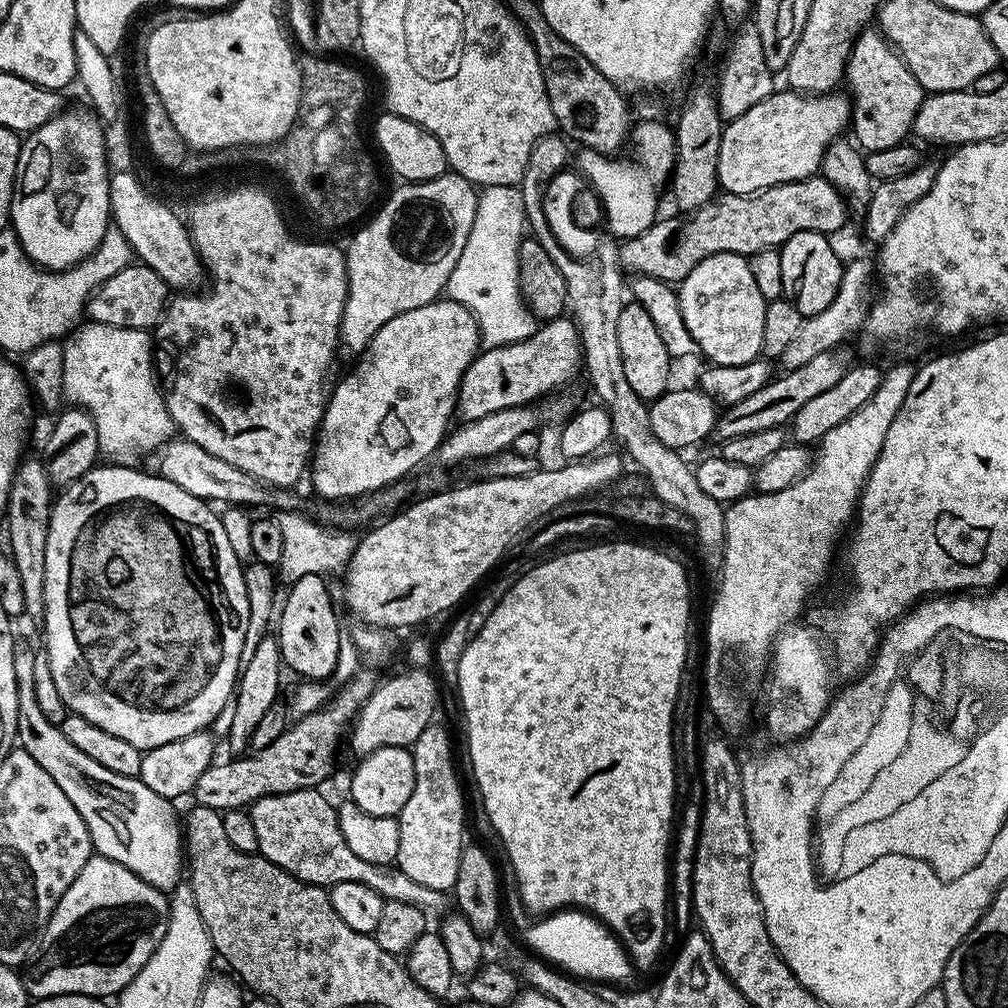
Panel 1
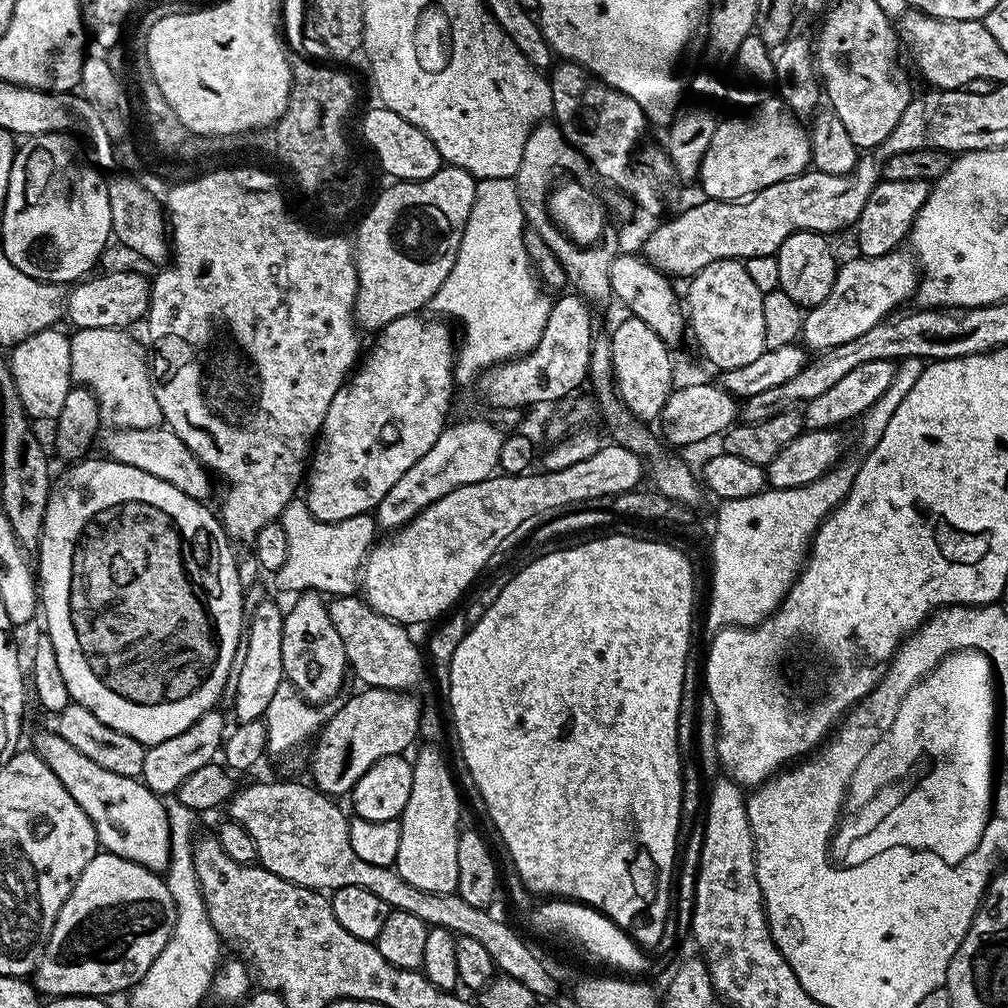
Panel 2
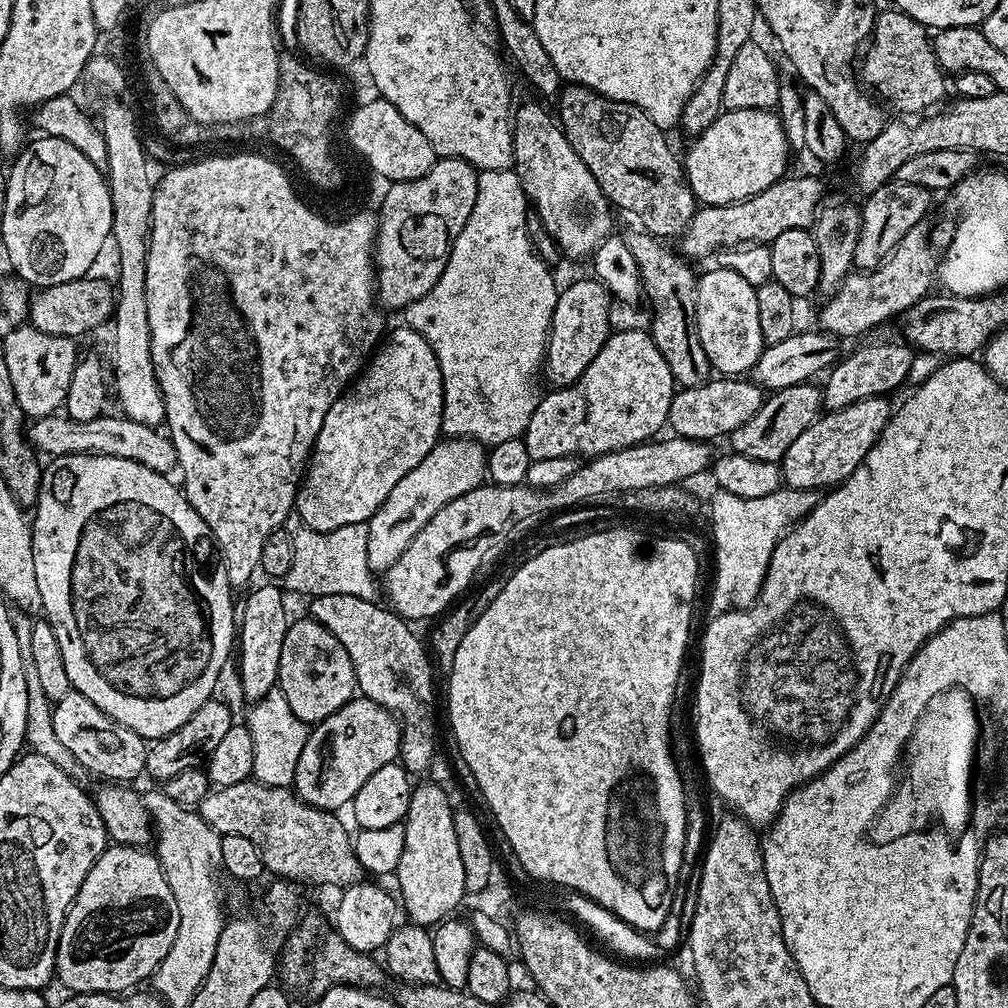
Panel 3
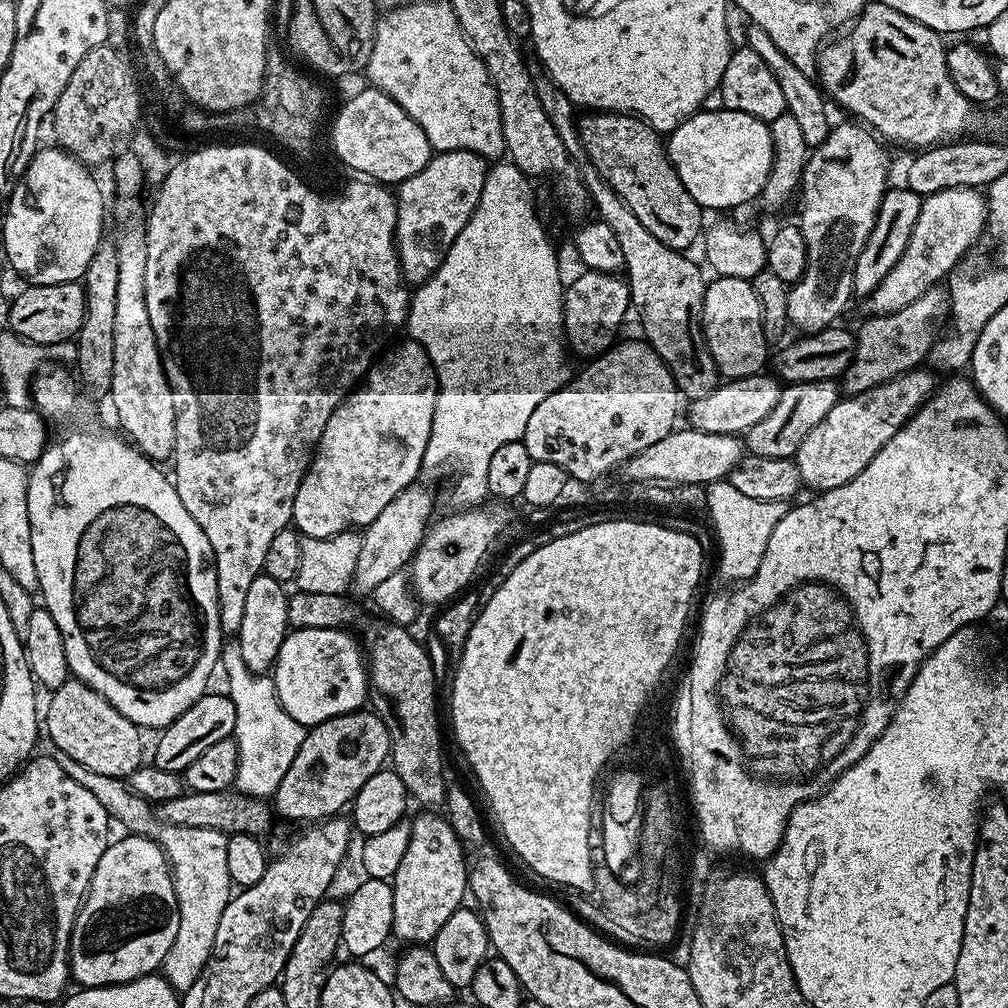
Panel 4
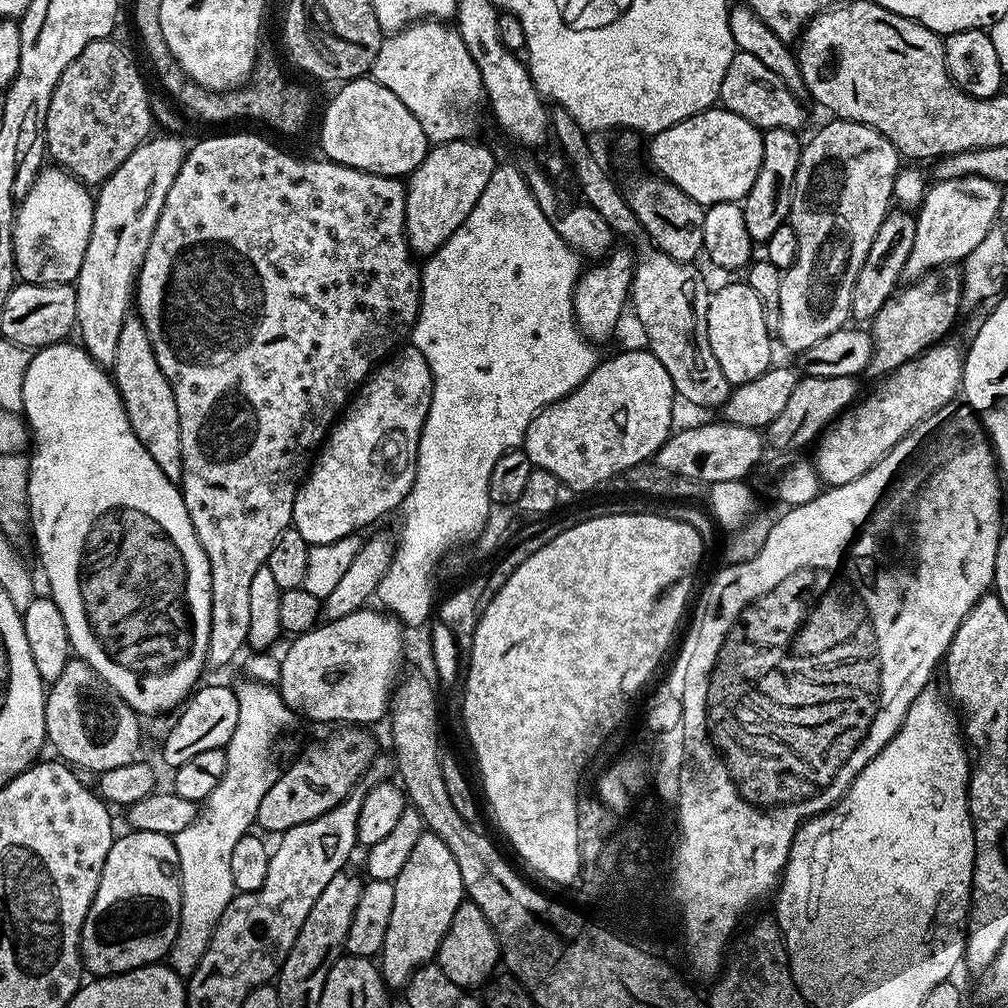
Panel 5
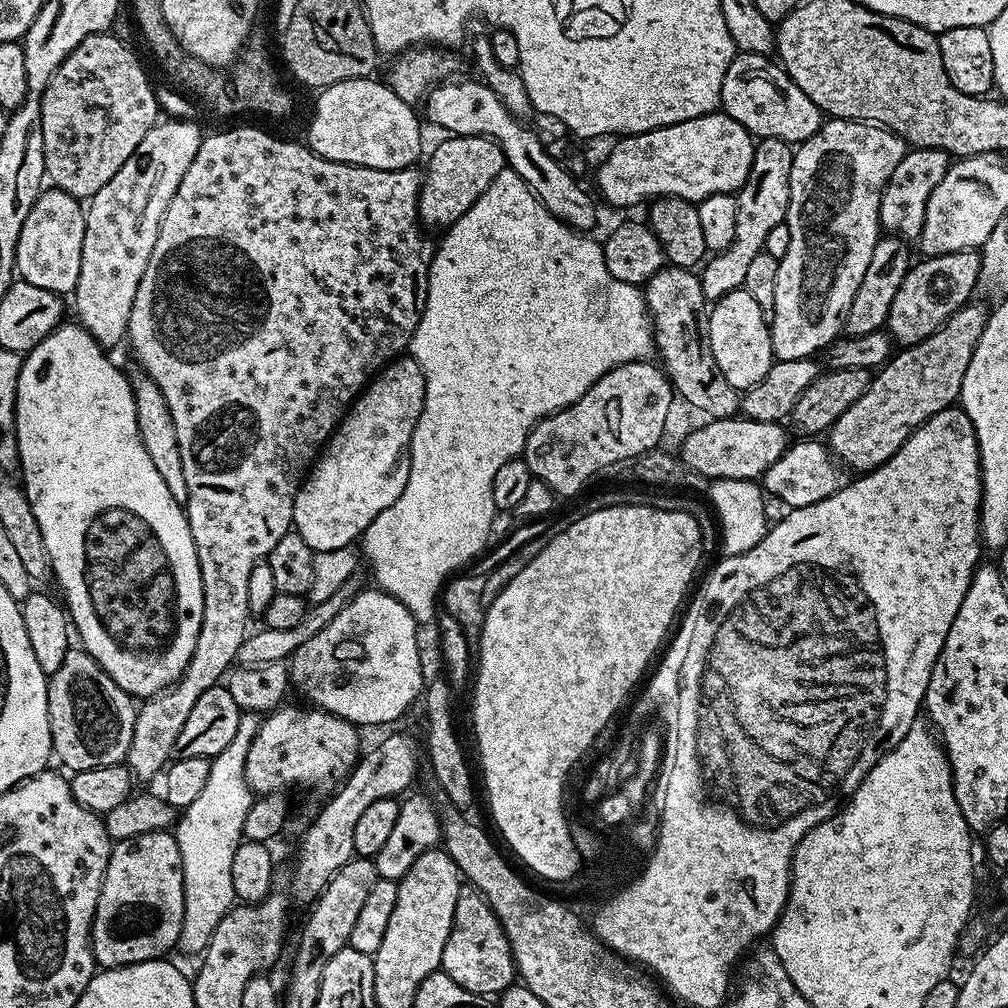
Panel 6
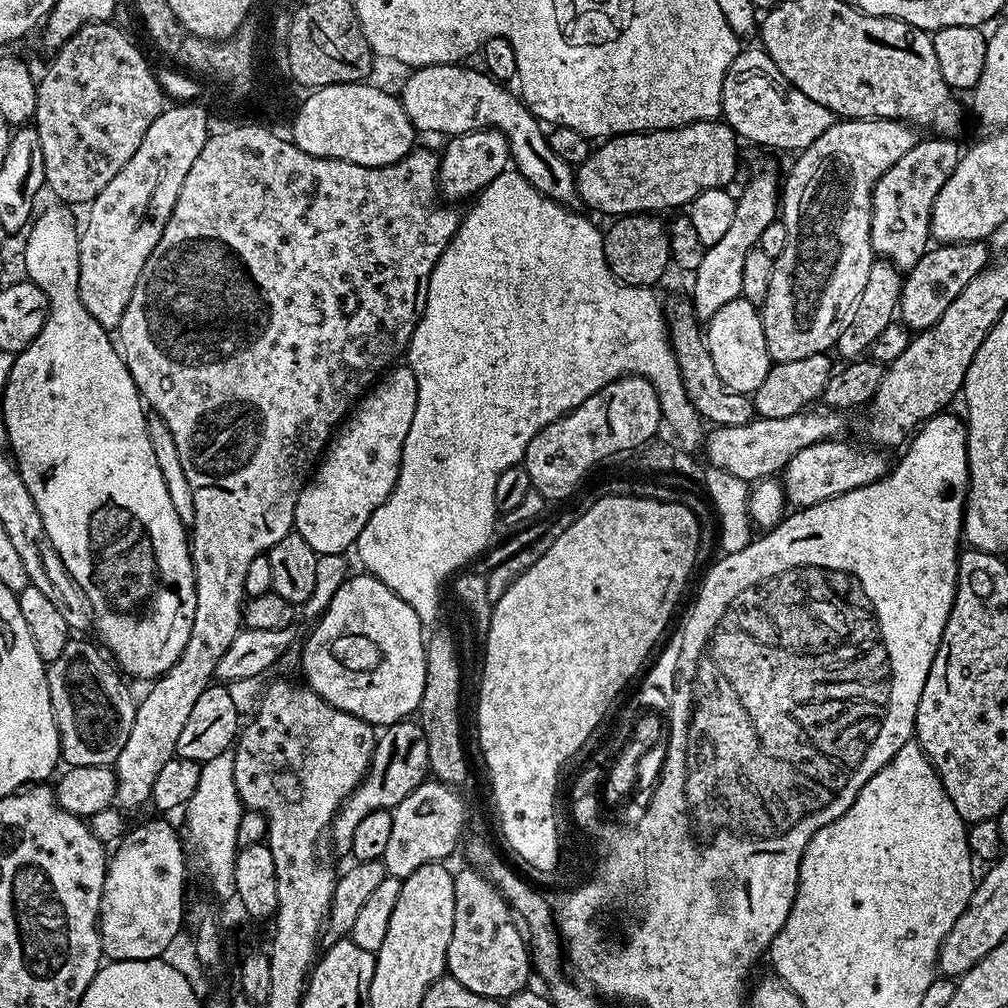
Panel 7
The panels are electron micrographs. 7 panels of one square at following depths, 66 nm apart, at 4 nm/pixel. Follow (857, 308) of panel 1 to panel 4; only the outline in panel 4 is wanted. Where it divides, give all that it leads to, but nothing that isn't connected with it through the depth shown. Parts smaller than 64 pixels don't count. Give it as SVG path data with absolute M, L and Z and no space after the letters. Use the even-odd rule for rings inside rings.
M951 188L950 190L938 190L938 194L930 194L929 196L923 197L920 201L918 222L914 222L914 234L910 234L910 242L906 242L906 250L902 250L902 258L898 258L898 262L894 262L894 270L890 270L890 274L886 274L886 278L882 278L880 285L866 298L866 304L868 304L869 308L867 311L871 315L881 316L882 314L890 314L894 310L902 310L902 306L910 306L910 302L914 302L914 298L922 298L922 294L926 294L926 290L937 287L947 277L948 273L967 257L964 255L967 254L968 247L979 238L980 231L985 231L987 219L988 201L983 191L974 188Z

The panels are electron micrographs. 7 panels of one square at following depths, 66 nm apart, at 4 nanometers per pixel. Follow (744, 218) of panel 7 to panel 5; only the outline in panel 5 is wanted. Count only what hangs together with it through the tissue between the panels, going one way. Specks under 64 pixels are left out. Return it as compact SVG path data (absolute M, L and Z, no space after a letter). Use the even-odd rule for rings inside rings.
M765 128L762 132L762 166L754 186L744 195L742 207L746 230L753 242L767 242L770 234L778 230L791 217L794 178L798 174L802 140L791 128Z

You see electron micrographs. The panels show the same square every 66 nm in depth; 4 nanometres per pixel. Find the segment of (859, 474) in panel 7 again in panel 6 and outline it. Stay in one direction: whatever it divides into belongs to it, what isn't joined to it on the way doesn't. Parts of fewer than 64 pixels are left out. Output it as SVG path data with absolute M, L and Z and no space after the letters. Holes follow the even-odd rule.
M800 438L797 441L797 444L796 441L789 443L782 458L778 458L778 462L774 462L774 466L770 466L770 470L766 470L762 477L762 488L764 484L765 490L774 499L781 500L788 510L814 506L814 502L830 498L830 494L850 482L849 473L842 470L841 465L829 452L827 443L816 438Z

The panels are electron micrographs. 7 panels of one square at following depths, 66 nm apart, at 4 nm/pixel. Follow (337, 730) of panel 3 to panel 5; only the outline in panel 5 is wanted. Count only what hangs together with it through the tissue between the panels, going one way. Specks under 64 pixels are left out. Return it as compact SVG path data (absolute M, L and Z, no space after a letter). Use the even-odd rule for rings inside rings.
M344 726L325 743L320 742L306 749L294 763L277 777L258 806L255 825L266 832L283 834L286 829L313 821L328 813L355 791L356 782L368 773L378 749L367 729Z

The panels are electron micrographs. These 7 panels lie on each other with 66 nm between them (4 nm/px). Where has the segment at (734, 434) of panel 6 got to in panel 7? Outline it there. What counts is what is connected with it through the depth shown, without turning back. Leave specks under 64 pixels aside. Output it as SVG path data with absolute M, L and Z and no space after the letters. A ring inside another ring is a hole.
M805 410L790 414L790 418L753 418L742 426L716 426L707 433L702 452L708 455L707 463L713 468L726 470L734 478L755 482L775 477L806 446L823 440L835 440L844 428L845 413L840 410Z

